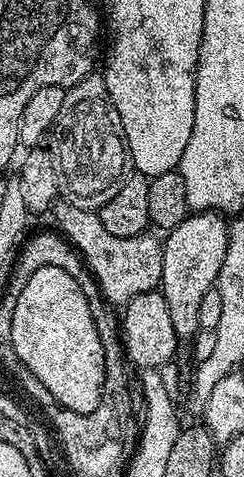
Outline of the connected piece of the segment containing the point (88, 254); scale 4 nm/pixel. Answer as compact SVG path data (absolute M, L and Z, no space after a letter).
M58 199L51 206L51 214L56 232L60 233L81 255L86 267L97 280L101 294L114 307L128 305L135 295L152 293L161 284L163 275L163 251L165 246L162 238L152 237L152 232L146 231L139 235L124 237L111 235L107 227L103 227L100 212L75 207L72 201Z

